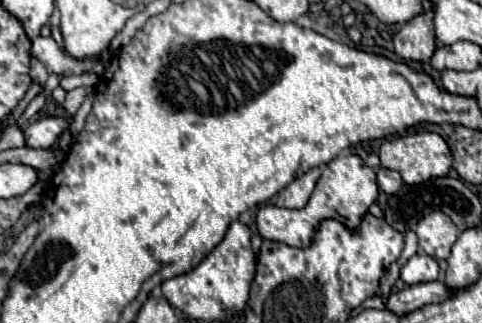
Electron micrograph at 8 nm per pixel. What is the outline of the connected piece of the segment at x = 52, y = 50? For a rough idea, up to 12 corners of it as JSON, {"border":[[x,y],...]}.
{"border":[[51,36],[32,40],[36,56],[50,74],[102,74],[100,58],[74,60]]}

